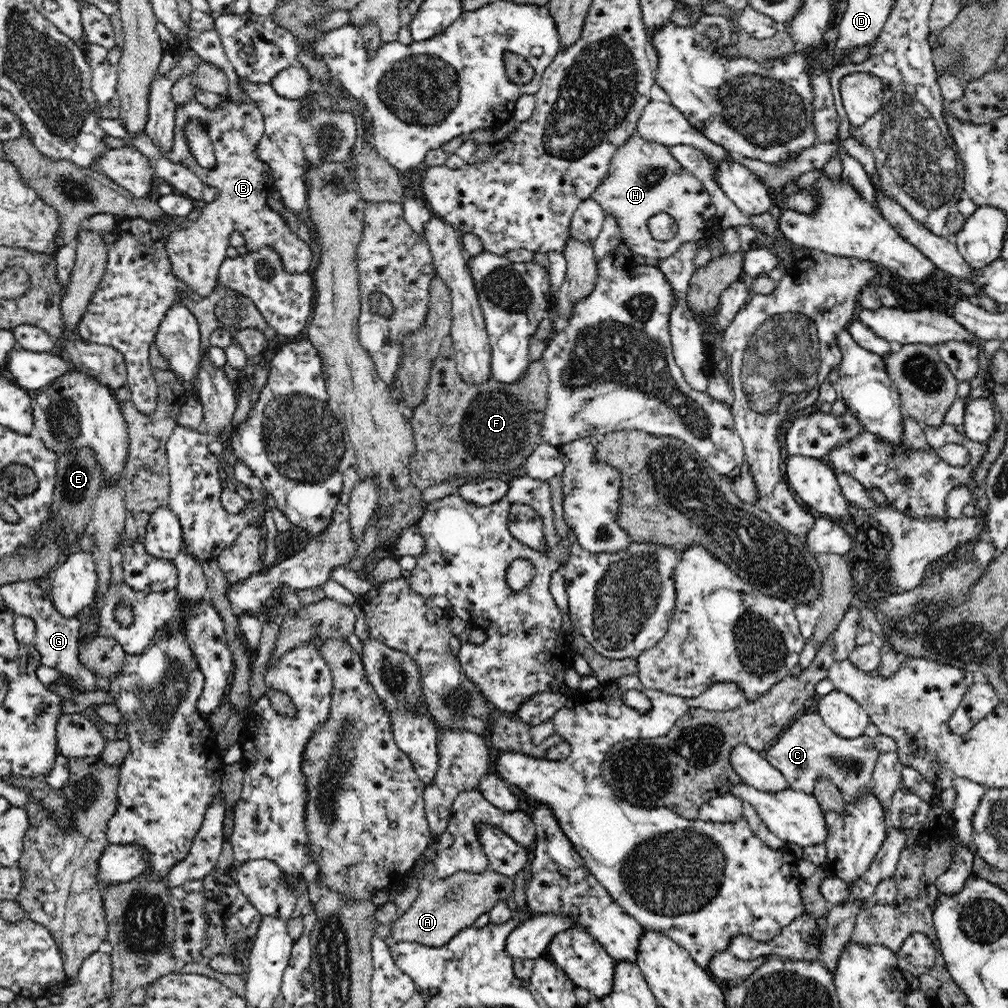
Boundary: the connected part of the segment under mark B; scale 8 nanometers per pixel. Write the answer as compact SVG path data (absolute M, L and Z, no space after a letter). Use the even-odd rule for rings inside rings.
M228 92L222 94L221 98L222 98L222 102L220 102L220 108L214 108L214 110L204 107L202 104L198 103L195 99L190 100L190 102L186 102L186 104L184 104L184 108L183 106L178 106L175 112L176 122L175 122L175 127L174 127L175 131L174 131L173 145L169 153L165 152L164 154L162 154L166 159L168 159L170 162L173 162L174 164L184 165L186 168L192 169L195 172L195 175L198 176L198 178L200 178L200 180L205 184L206 188L214 187L215 189L219 191L218 196L213 201L203 204L202 212L200 213L200 216L192 224L190 224L188 228L178 229L172 232L172 234L168 236L168 240L166 240L166 253L168 253L168 257L170 257L170 267L172 267L172 271L174 271L174 274L176 274L176 278L186 283L186 287L188 287L188 292L190 294L190 299L195 299L195 300L201 300L202 298L207 298L208 296L210 296L210 293L216 288L217 274L218 274L220 265L222 264L222 261L224 259L228 258L226 256L226 250L228 250L230 234L232 234L232 232L236 232L236 230L244 237L244 240L245 240L245 244L244 244L242 251L258 252L258 250L260 250L262 246L271 246L272 248L275 248L276 252L280 253L280 256L282 256L283 267L286 268L288 272L294 273L294 272L304 272L306 270L309 270L308 268L310 268L310 262L314 260L315 248L312 245L308 244L307 242L300 240L291 231L291 228L287 225L285 220L283 220L283 218L279 214L276 214L267 205L267 198L270 196L272 190L275 190L275 185L273 182L274 178L272 178L271 176L272 172L270 170L270 167L265 162L258 160L257 156L255 155L256 145L258 144L258 141L260 140L260 138L262 138L262 135L264 134L264 131L265 131L263 114L260 113L260 110L258 110L258 107L256 107L255 104L252 102L242 102L242 104L237 104L237 102L235 102L234 100L231 100ZM190 119L199 119L201 122L205 124L207 132L212 140L215 159L217 162L214 168L207 169L207 168L204 168L203 166L200 166L196 162L196 159L193 157L193 154L190 153L188 143L186 142L186 137L184 137L184 126Z

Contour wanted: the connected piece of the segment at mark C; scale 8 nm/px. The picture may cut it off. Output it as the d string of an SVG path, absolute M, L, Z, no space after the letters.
M804 712L794 724L791 724L779 736L772 748L768 748L764 757L774 768L777 768L782 773L784 779L788 781L791 790L813 795L817 782L822 779L828 779L834 782L834 785L840 790L845 803L848 803L856 801L857 798L864 797L866 793L871 792L873 788L872 773L874 772L879 754L880 752L875 747L875 741L872 737L864 734L851 739L842 738L824 723L822 717L817 712L812 714Z

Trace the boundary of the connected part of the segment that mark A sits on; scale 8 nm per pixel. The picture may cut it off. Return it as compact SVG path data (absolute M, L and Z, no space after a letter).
M490 868L478 873L458 871L452 874L452 876L443 879L436 877L436 881L430 884L428 890L419 892L419 895L408 907L407 912L404 912L400 918L393 920L389 938L393 942L412 941L431 945L434 948L444 946L458 932L473 926L474 922L484 915L484 912L490 912L496 903L506 902L508 896L513 896L512 892L514 892L513 878L502 876L499 872L494 872Z

